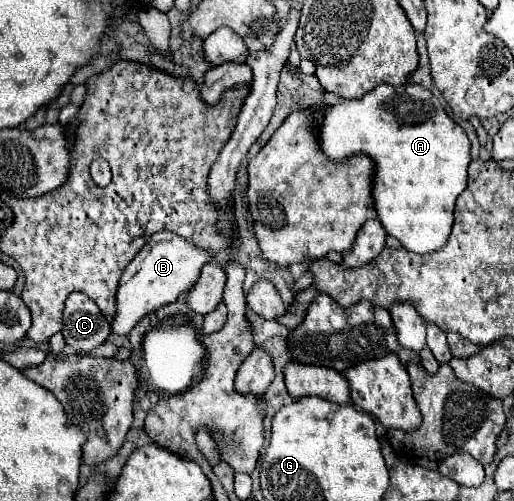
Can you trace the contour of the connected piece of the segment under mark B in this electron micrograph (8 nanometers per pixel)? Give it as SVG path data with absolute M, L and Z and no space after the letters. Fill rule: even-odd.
M176 233L152 235L146 247L134 257L134 261L128 263L128 267L120 277L116 291L116 313L112 321L112 333L128 335L142 317L146 317L148 313L156 311L162 305L174 303L180 293L186 293L190 289L190 285L196 281L196 275L200 273L200 267L208 261L210 253L202 253Z

